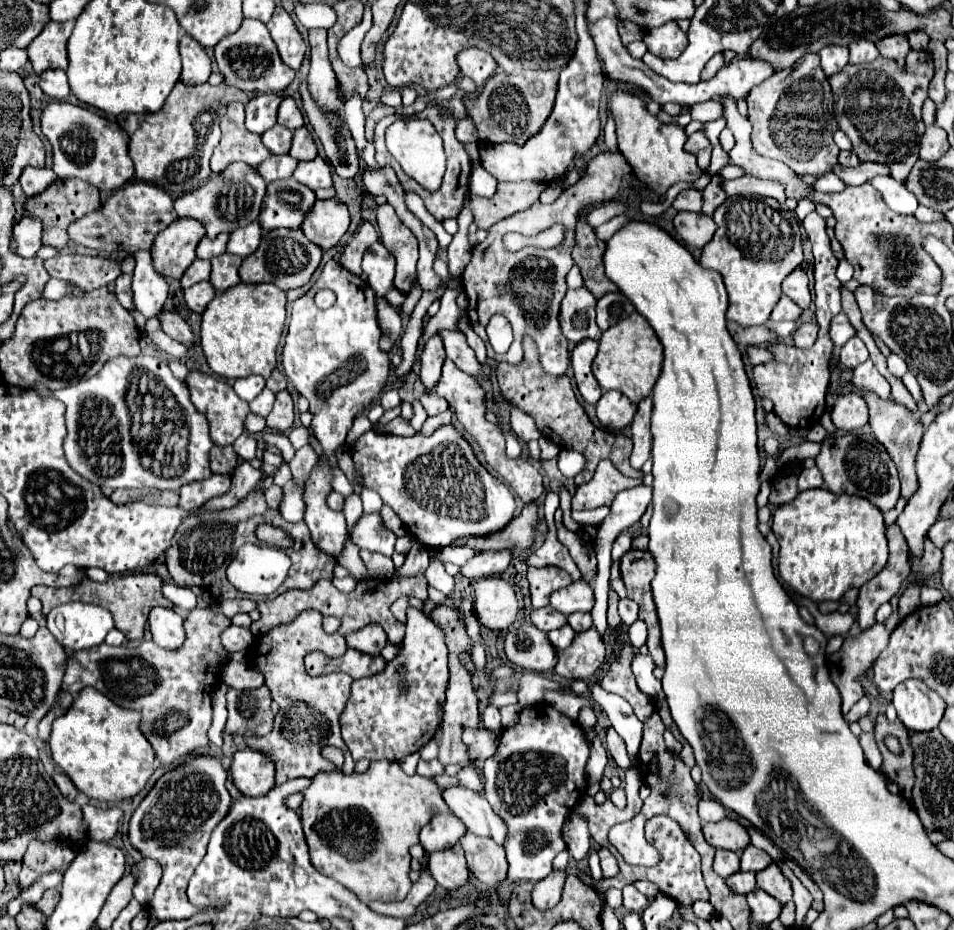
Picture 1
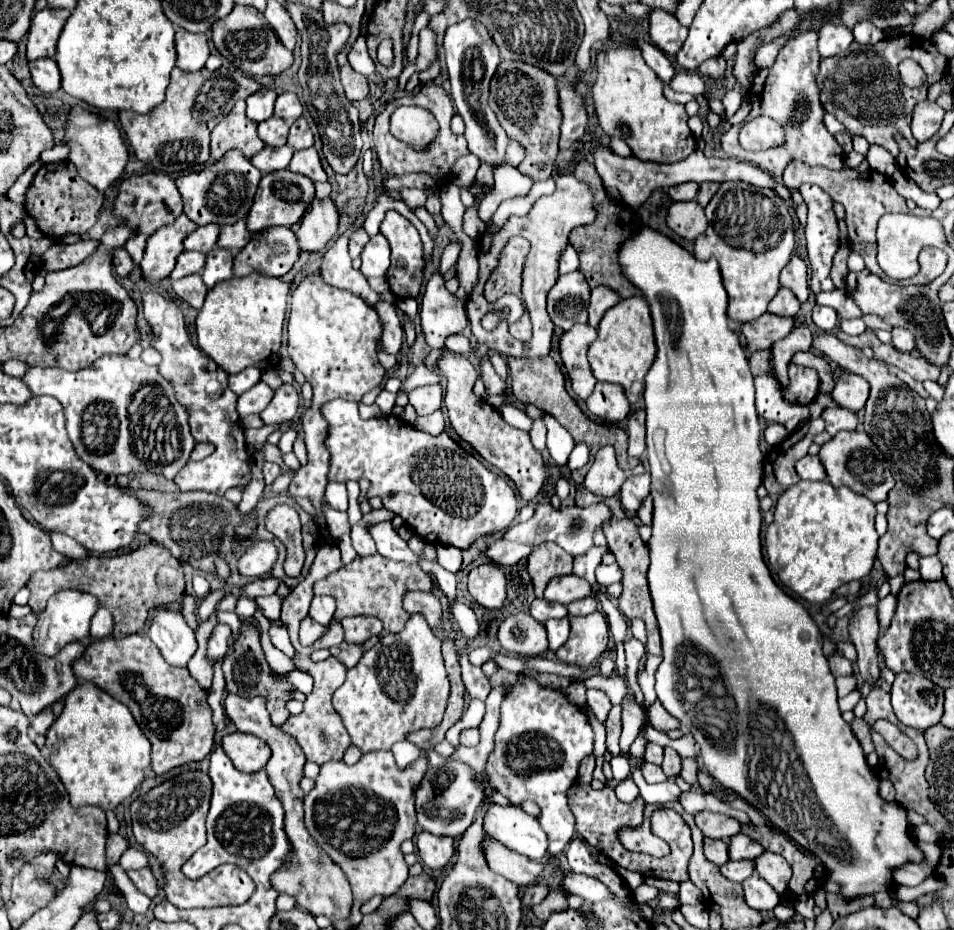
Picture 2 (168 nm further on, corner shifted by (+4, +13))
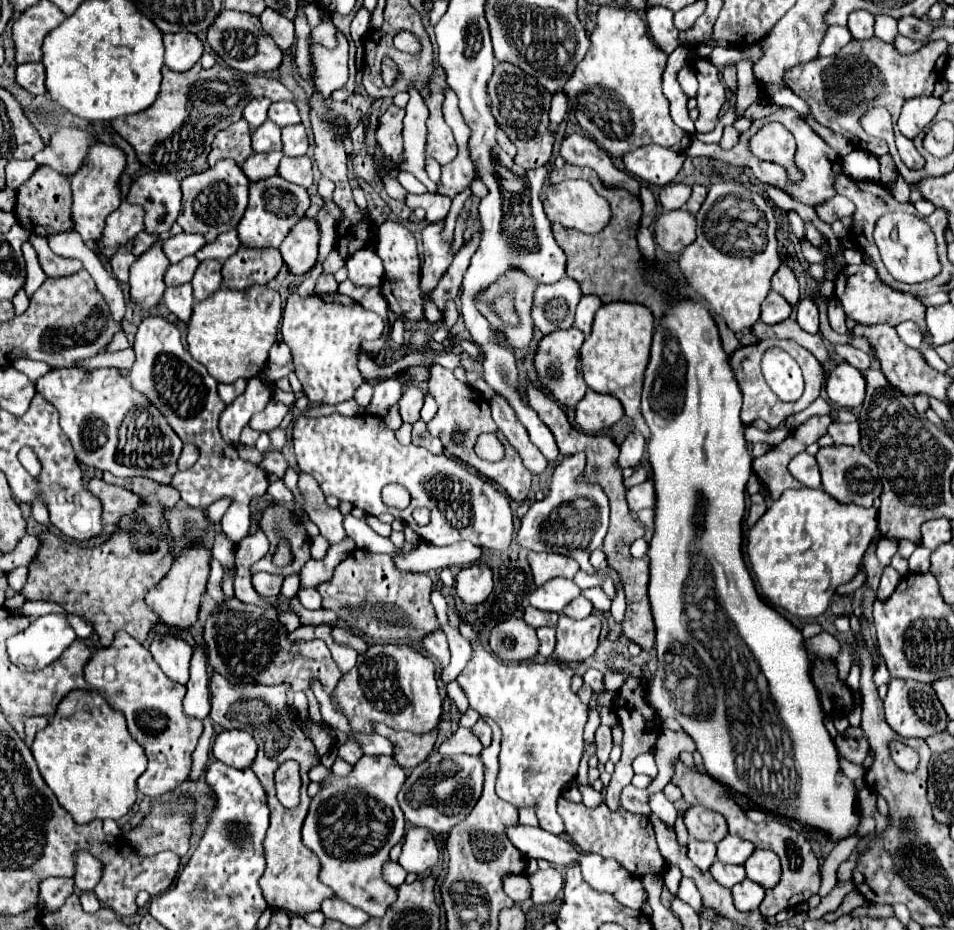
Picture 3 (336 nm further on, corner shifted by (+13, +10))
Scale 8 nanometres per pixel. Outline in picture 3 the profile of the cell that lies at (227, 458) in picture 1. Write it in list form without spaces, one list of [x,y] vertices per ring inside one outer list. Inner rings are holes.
[[[184,445],[182,455],[178,459],[178,469],[184,471],[184,469],[192,467],[196,463],[196,459],[198,459],[198,447],[196,445]]]

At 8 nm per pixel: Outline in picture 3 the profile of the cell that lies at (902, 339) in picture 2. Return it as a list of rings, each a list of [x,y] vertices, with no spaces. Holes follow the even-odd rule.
[[[912,321],[900,323],[900,325],[896,327],[896,333],[900,335],[900,341],[906,343],[908,347],[912,347],[912,349],[918,349],[918,347],[922,345],[922,331],[920,331],[918,325],[912,323]]]

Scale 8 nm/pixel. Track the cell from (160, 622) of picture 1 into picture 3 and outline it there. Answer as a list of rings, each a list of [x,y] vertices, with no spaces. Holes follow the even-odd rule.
[[[164,635],[160,641],[152,641],[150,653],[160,669],[172,679],[182,685],[188,681],[188,665],[192,657],[192,647],[174,635]]]

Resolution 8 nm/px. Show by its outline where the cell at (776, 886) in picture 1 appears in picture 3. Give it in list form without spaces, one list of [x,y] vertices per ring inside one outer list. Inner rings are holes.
[[[756,849],[744,863],[748,879],[756,881],[762,887],[774,887],[780,881],[780,859],[774,851]]]

